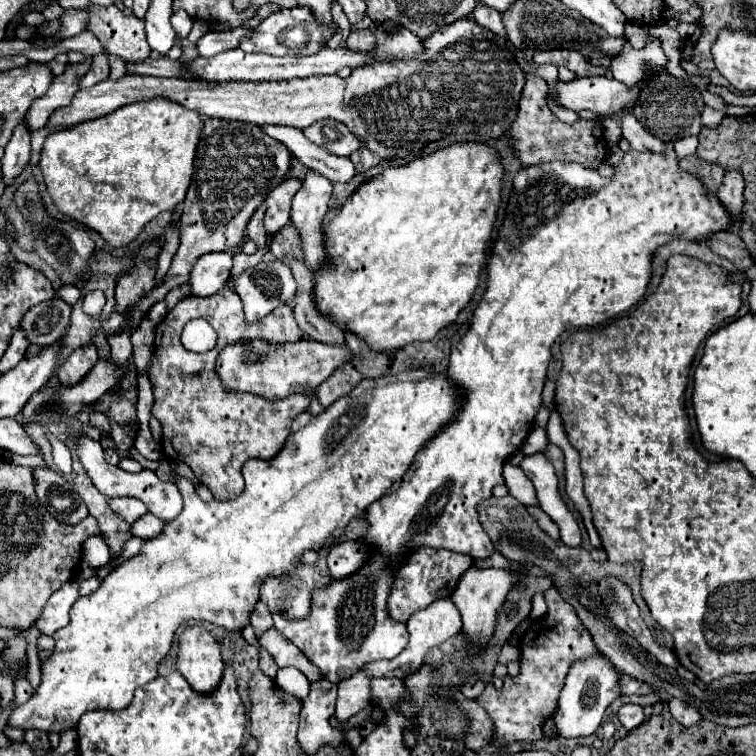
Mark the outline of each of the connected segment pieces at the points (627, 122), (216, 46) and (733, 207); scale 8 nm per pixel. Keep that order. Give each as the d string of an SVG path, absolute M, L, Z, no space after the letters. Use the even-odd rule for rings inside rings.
M625 114L621 120L621 130L623 130L623 138L629 140L631 148L639 150L639 152L657 152L657 154L665 154L665 142L661 142L659 138L651 136L633 114Z
M233 28L229 32L207 32L195 44L199 56L213 56L239 46L239 40L249 34L249 28Z
M731 170L729 174L725 174L723 186L719 188L717 198L721 200L721 204L725 204L733 222L737 222L743 206L743 176L737 170Z

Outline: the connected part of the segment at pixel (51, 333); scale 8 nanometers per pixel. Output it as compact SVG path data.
M51 298L29 308L21 322L21 328L25 330L31 344L49 346L49 342L59 340L65 332L69 324L69 314L71 306L67 302L63 302L61 298Z

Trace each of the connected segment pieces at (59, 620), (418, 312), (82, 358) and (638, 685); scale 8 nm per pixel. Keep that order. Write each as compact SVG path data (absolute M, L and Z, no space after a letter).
M77 580L65 582L65 586L61 586L61 590L51 594L49 602L45 604L45 610L41 612L41 618L37 618L37 622L33 622L33 628L39 630L41 634L49 634L49 636L53 636L57 630L65 628L69 624L69 610L75 604L75 600L79 598L77 592L79 592Z
M453 142L433 154L415 158L409 164L391 166L385 172L381 172L379 176L361 184L353 192L353 196L341 206L341 212L329 222L329 226L325 230L327 254L333 262L333 270L321 270L319 274L315 274L315 298L317 298L319 312L329 316L341 330L349 328L359 338L363 338L373 350L383 350L383 352L395 352L411 342L431 340L441 328L453 324L457 314L471 302L471 296L475 294L475 290L479 286L481 272L487 266L487 250L491 244L491 232L493 232L493 224L497 220L497 212L501 206L503 174L505 174L505 168L503 168L501 156L495 148L481 144L481 142Z
M85 346L75 350L65 364L59 370L59 382L63 386L75 386L77 382L81 382L85 378L85 374L91 372L91 368L97 364L99 356L97 356L97 348L95 346Z
M619 672L619 674L621 674L621 694L649 694L649 692L653 692L653 688L647 682L635 680L623 672Z

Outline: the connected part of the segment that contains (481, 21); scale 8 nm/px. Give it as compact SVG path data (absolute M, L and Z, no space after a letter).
M477 6L477 8L473 10L473 20L475 20L479 26L483 26L483 28L491 30L493 34L503 36L503 38L507 40L507 34L505 34L505 28L503 28L503 22L501 22L501 14L499 14L499 12L493 12L493 10L485 8L485 6Z

